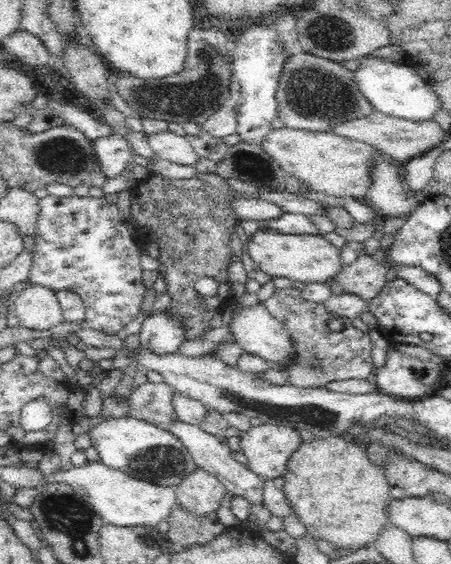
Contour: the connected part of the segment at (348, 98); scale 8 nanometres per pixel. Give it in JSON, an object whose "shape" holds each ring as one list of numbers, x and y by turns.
{"shape":[[297,53,287,58,280,76,277,92,277,116,285,127,314,132,332,132,331,124,362,118,375,108,360,92,352,70,336,61]]}

